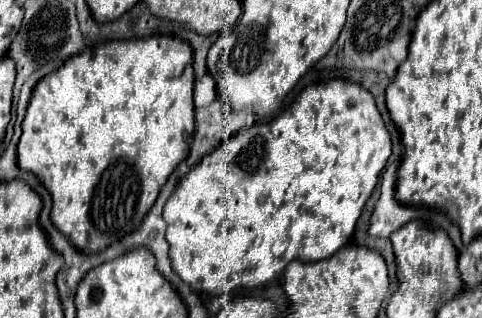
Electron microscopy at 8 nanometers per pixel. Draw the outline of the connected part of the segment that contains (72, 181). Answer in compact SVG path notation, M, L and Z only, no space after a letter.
M177 37L109 41L85 49L33 89L17 145L19 169L35 173L53 199L51 223L81 253L101 253L133 233L173 169L189 155L193 135L193 51Z

